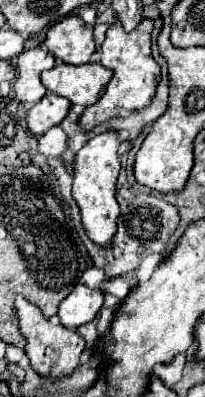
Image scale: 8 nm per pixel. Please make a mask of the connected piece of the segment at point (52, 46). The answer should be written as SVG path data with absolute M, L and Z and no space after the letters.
M66 16L48 28L44 46L66 64L86 64L94 54L92 28L80 16Z

